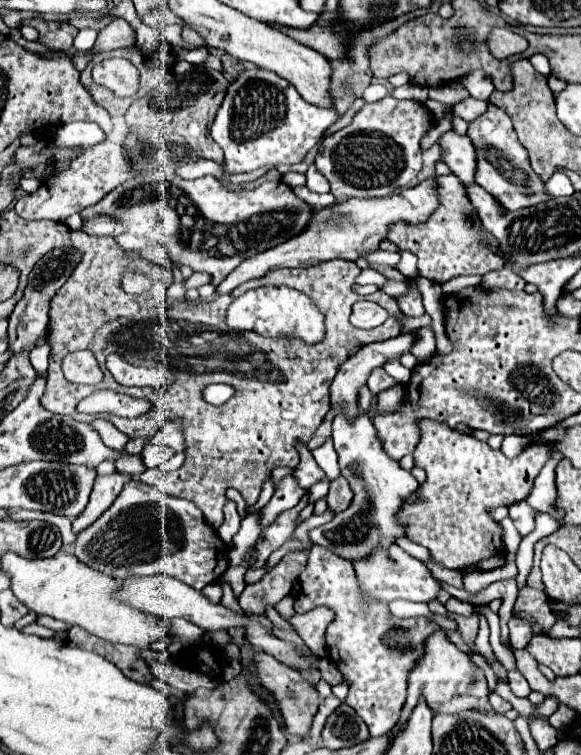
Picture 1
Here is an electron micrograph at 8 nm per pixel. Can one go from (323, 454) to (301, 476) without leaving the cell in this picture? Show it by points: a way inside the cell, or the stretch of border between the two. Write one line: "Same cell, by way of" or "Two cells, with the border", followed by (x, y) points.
Two cells, with the border (312, 452), (312, 455), (314, 456), (316, 463), (318, 463), (318, 465), (326, 472), (327, 480)

